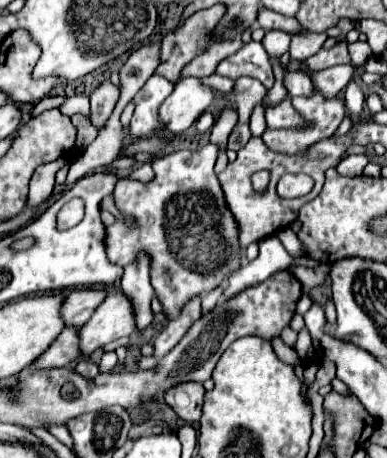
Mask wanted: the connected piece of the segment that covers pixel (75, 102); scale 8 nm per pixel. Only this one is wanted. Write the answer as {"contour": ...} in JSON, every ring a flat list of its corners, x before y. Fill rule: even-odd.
{"contour":[[71,96,61,108,59,108,63,114,67,116,73,116,73,114,83,114,87,118,91,118,91,108,89,108,89,96]]}

